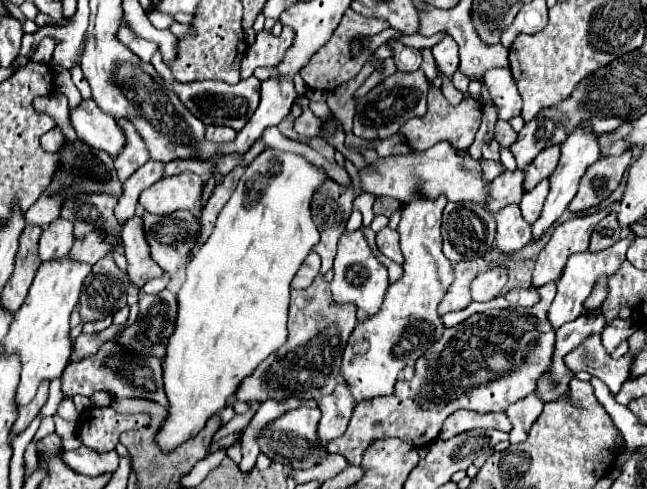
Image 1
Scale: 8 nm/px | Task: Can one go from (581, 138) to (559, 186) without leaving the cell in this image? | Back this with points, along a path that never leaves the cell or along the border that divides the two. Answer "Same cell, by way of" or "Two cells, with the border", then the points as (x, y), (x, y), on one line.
Same cell, by way of (560, 181)

